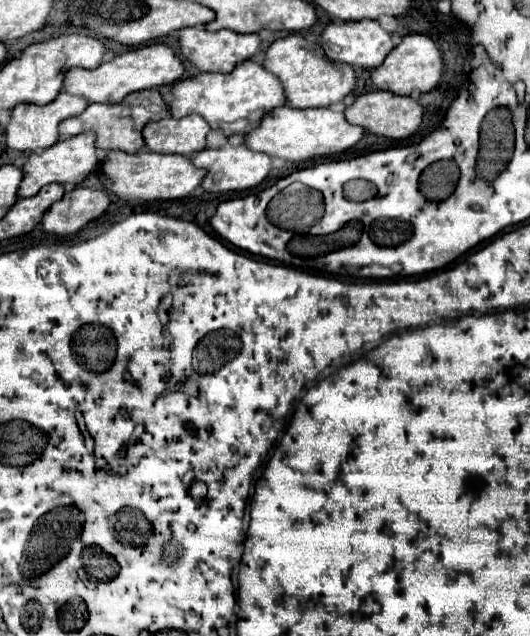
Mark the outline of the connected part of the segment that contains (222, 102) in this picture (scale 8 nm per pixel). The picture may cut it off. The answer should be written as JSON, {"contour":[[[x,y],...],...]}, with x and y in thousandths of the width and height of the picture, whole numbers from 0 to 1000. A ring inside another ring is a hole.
{"contour":[[[462,94],[440,107],[432,116],[394,116],[379,113],[372,119],[338,126],[323,138],[326,157],[319,164],[326,186],[345,186],[353,179],[375,179],[391,189],[402,204],[417,204],[425,214],[466,211],[477,204],[492,182],[523,167],[538,164],[538,151],[526,132],[526,123],[511,119],[492,101]]]}

